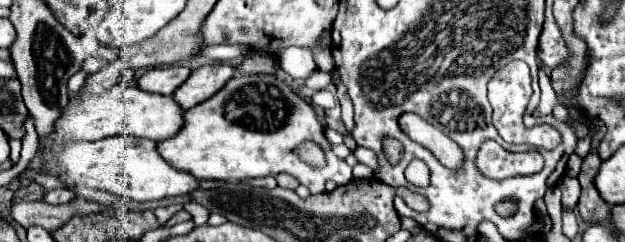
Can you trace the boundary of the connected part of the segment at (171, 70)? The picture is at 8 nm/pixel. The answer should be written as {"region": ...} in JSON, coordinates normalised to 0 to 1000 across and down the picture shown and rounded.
{"region":[[[270,273],[270,281],[245,281],[232,298],[222,331],[219,355],[235,380],[251,380],[251,388],[277,388],[306,306],[306,281],[296,273]]]}

